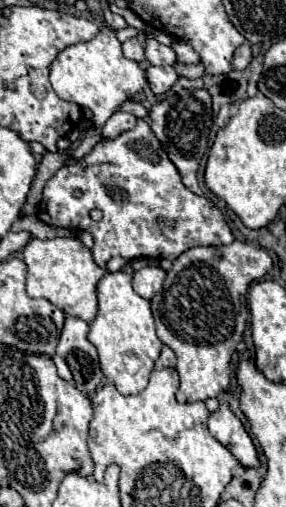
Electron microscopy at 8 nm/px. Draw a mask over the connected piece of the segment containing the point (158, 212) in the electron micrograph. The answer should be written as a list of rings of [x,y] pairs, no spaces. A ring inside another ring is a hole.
[[[137,119],[137,125],[115,139],[103,139],[99,141],[91,155],[103,155],[103,163],[85,165],[83,161],[61,167],[45,185],[43,199],[37,211],[37,217],[45,221],[51,227],[69,227],[73,231],[89,231],[93,235],[95,247],[95,263],[99,267],[105,267],[105,263],[111,257],[125,257],[125,259],[169,259],[175,261],[181,253],[193,249],[193,247],[219,247],[233,241],[231,227],[227,225],[225,217],[213,203],[201,195],[195,195],[189,191],[177,167],[167,157],[161,141],[155,137],[151,125],[143,119]],[[91,209],[99,209],[103,213],[101,221],[91,219]]]

